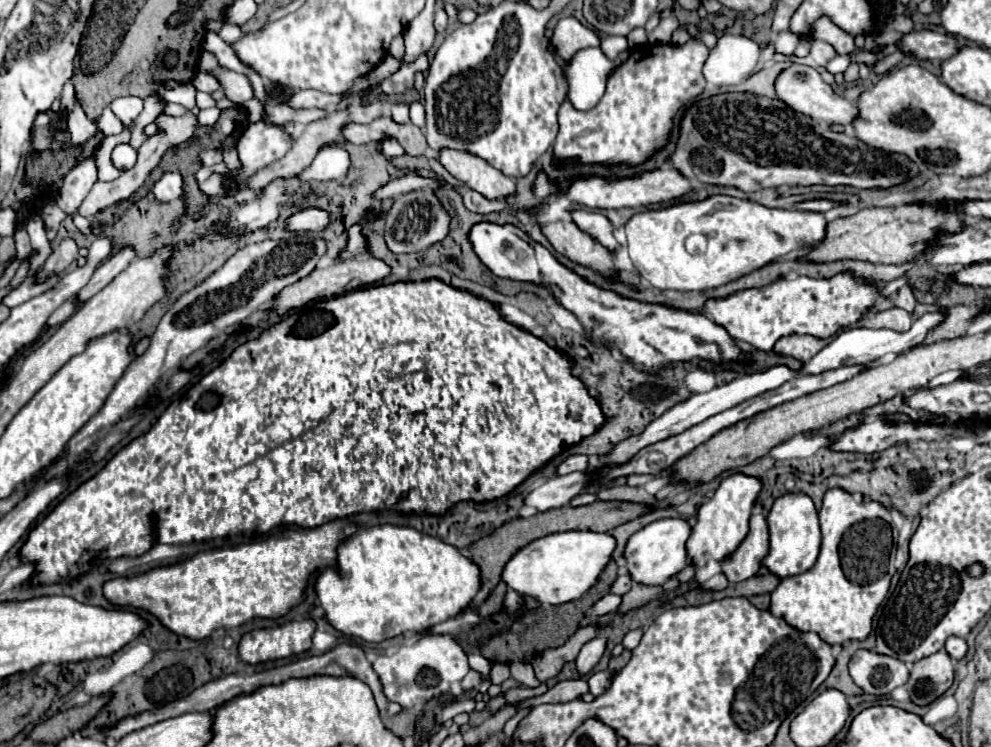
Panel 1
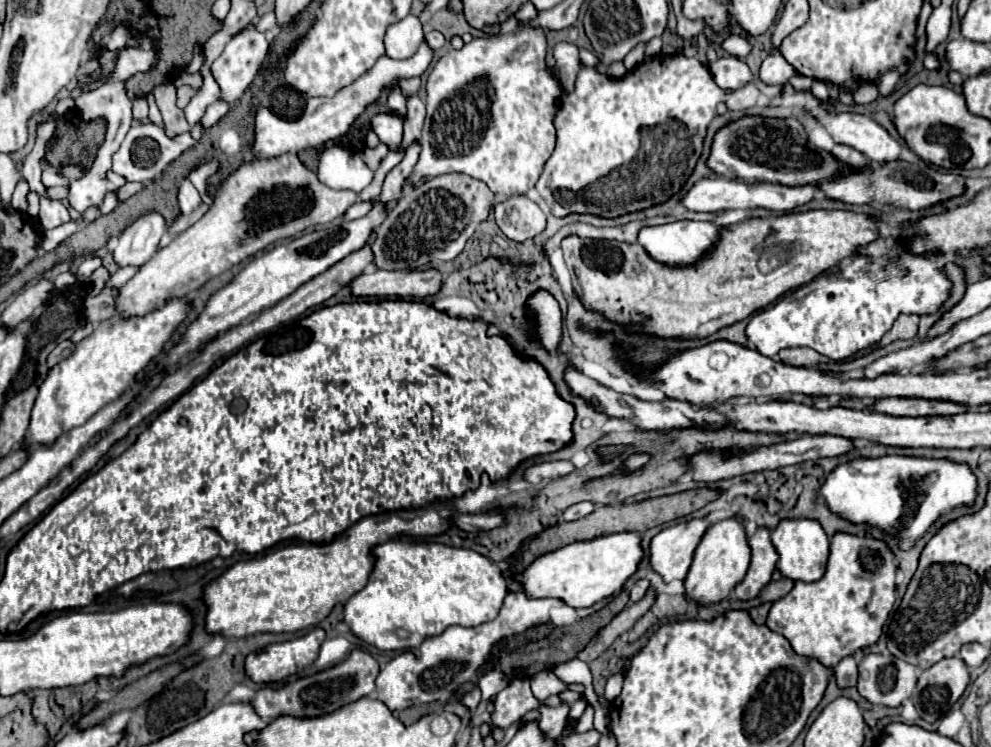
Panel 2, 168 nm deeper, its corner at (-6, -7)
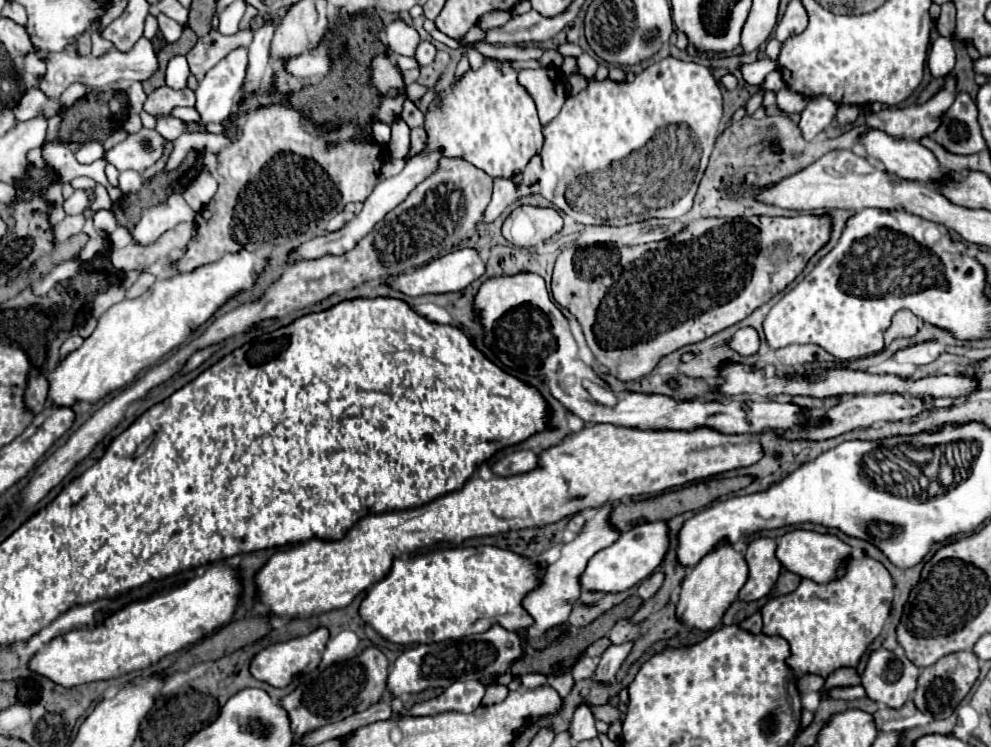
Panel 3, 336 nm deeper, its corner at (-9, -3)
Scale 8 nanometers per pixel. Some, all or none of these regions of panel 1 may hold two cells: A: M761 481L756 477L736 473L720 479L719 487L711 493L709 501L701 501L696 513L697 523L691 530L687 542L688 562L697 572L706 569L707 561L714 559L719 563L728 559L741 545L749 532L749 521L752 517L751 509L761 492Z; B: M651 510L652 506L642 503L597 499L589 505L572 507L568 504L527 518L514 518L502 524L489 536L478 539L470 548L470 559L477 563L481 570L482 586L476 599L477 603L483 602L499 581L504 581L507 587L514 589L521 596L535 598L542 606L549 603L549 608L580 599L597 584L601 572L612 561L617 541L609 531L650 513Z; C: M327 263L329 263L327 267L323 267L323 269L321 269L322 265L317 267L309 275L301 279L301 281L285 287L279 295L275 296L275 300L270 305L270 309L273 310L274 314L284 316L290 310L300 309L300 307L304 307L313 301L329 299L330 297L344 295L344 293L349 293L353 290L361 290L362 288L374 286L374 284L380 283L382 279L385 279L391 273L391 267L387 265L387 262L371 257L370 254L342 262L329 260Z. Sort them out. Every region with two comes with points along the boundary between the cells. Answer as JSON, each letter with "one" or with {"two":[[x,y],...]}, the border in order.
{"A":"one","B":{"two":[[608,532],[572,529],[535,538],[504,565],[501,571],[502,580]]},"C":"one"}

